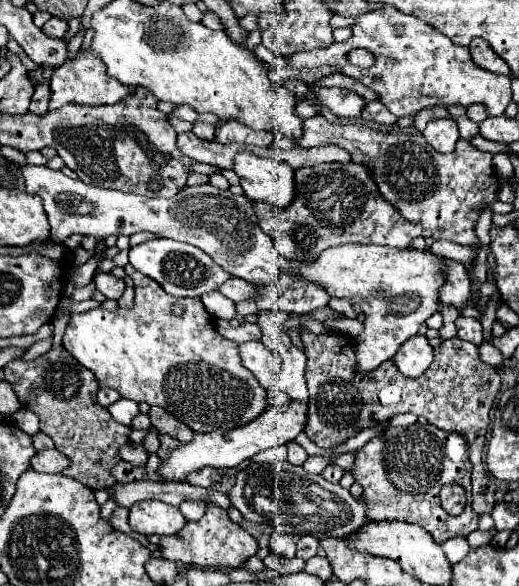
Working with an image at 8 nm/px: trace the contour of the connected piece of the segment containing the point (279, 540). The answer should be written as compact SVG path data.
M272 533L270 537L269 550L271 553L280 557L294 557L296 553L296 543L292 539L292 535L286 533Z

